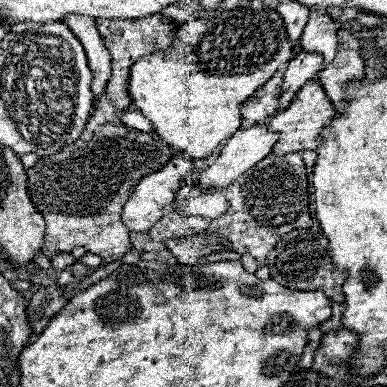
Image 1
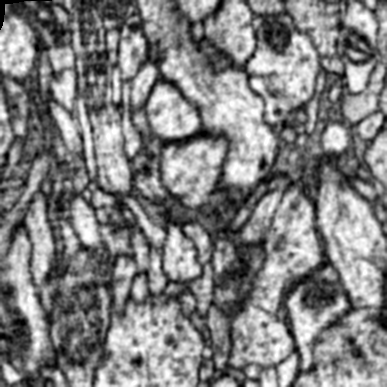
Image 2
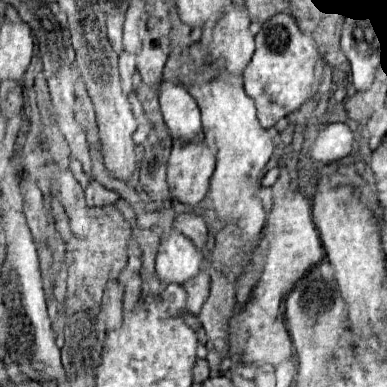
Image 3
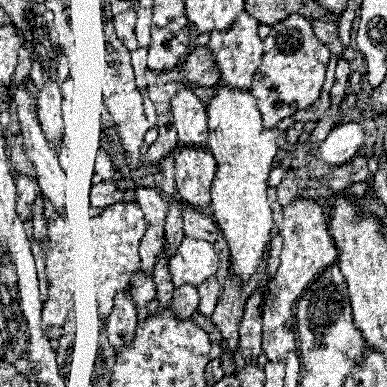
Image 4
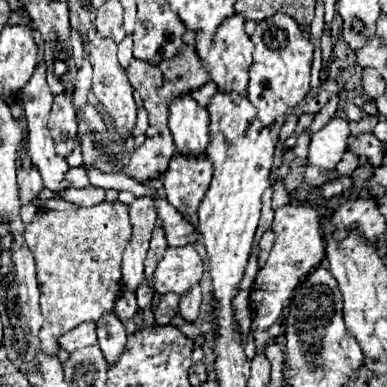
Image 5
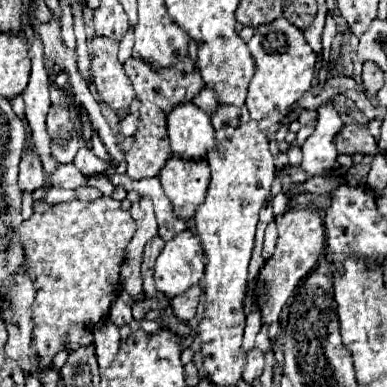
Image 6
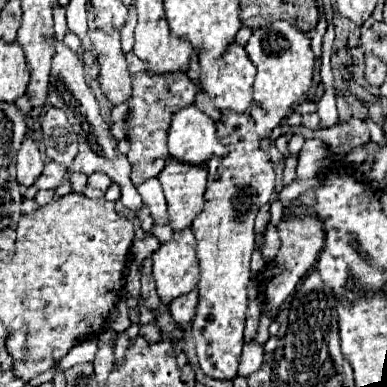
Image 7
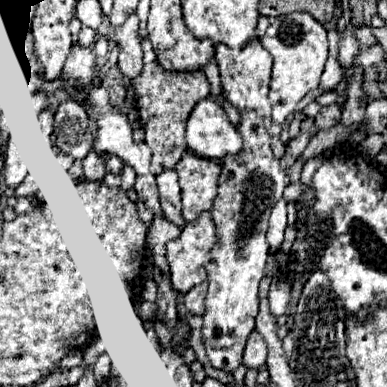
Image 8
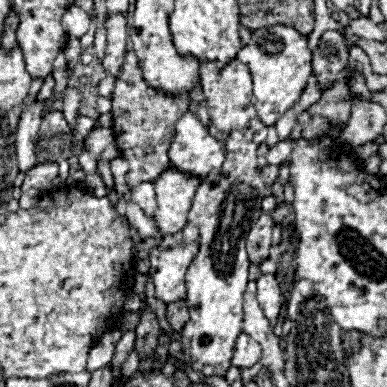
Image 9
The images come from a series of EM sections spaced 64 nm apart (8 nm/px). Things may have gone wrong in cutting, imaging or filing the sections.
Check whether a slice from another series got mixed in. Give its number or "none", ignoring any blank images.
1

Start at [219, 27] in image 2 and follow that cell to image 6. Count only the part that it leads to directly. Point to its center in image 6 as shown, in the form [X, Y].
[227, 68]

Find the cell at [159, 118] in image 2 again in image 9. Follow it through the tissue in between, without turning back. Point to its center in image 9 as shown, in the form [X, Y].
[194, 150]

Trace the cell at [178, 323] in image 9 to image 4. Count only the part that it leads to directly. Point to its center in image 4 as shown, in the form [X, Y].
[209, 291]

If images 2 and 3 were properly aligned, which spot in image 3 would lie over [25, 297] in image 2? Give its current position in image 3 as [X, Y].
[31, 300]

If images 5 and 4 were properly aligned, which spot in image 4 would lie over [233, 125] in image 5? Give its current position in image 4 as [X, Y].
[234, 126]

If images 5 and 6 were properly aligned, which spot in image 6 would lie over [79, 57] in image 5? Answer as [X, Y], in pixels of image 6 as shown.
[77, 59]

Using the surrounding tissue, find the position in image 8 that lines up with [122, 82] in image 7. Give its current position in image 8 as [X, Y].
[138, 72]

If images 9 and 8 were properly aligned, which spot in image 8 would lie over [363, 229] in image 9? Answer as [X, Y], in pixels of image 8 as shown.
[373, 222]

